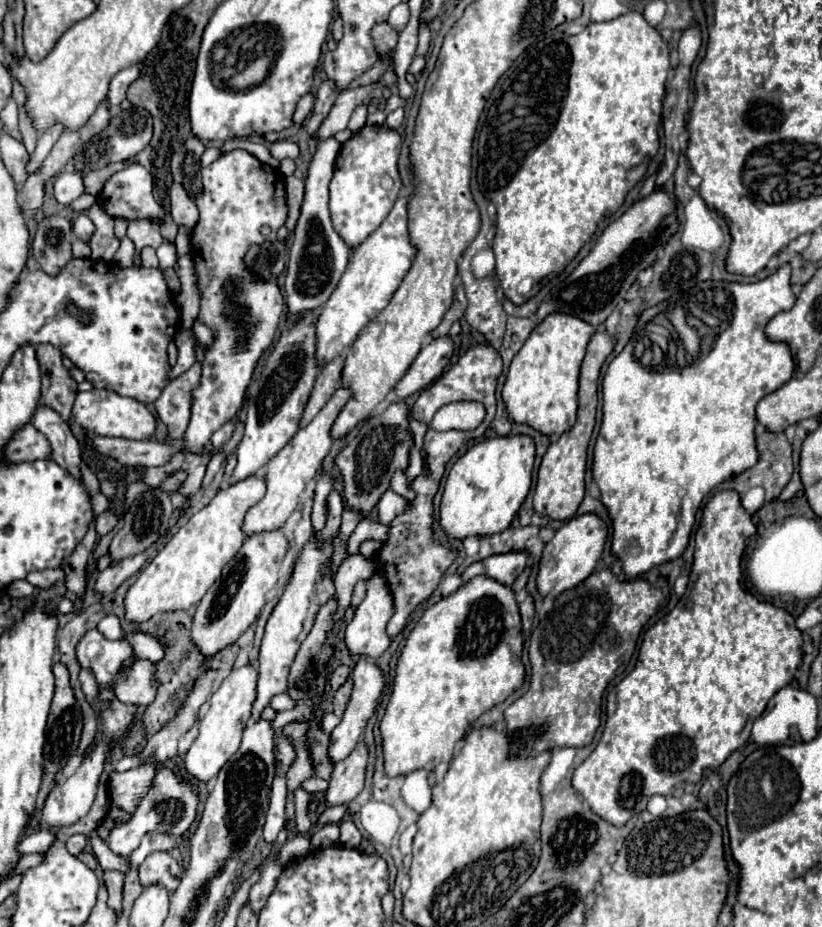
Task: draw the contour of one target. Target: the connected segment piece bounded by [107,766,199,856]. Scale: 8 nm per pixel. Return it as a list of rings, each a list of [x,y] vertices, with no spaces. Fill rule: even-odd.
[[[161,766],[153,778],[153,784],[147,788],[147,792],[137,800],[135,804],[135,812],[133,812],[133,818],[125,824],[125,826],[119,826],[115,828],[109,838],[107,838],[107,844],[109,848],[115,852],[115,854],[131,854],[133,850],[139,848],[143,836],[149,832],[161,832],[161,834],[167,834],[167,836],[183,836],[189,826],[195,822],[195,816],[197,816],[197,804],[199,804],[199,792],[197,792],[197,786],[193,782],[187,782],[183,780],[179,774],[175,774],[171,768],[167,766]]]

